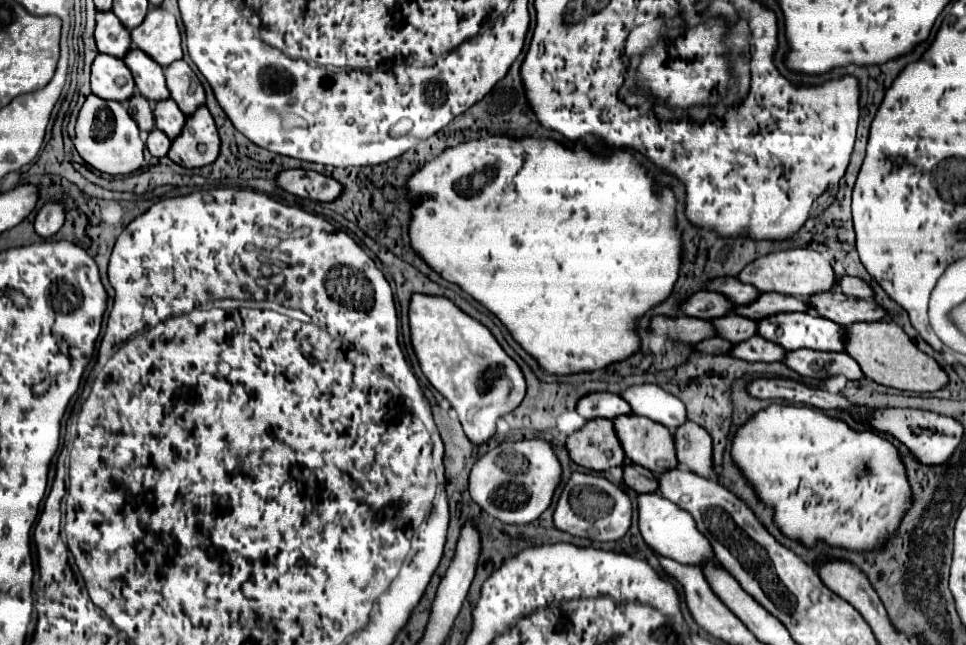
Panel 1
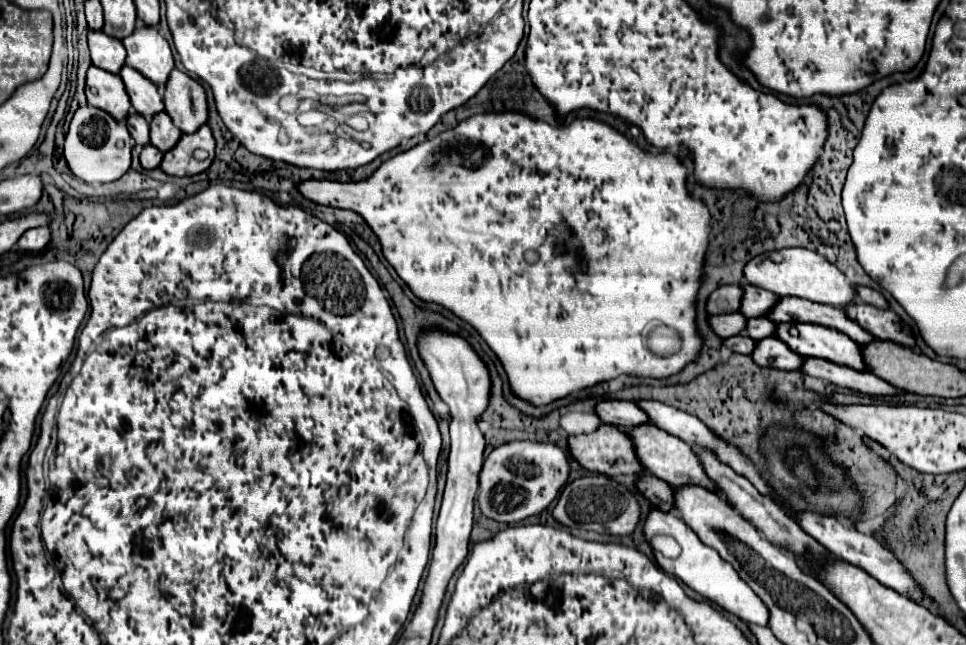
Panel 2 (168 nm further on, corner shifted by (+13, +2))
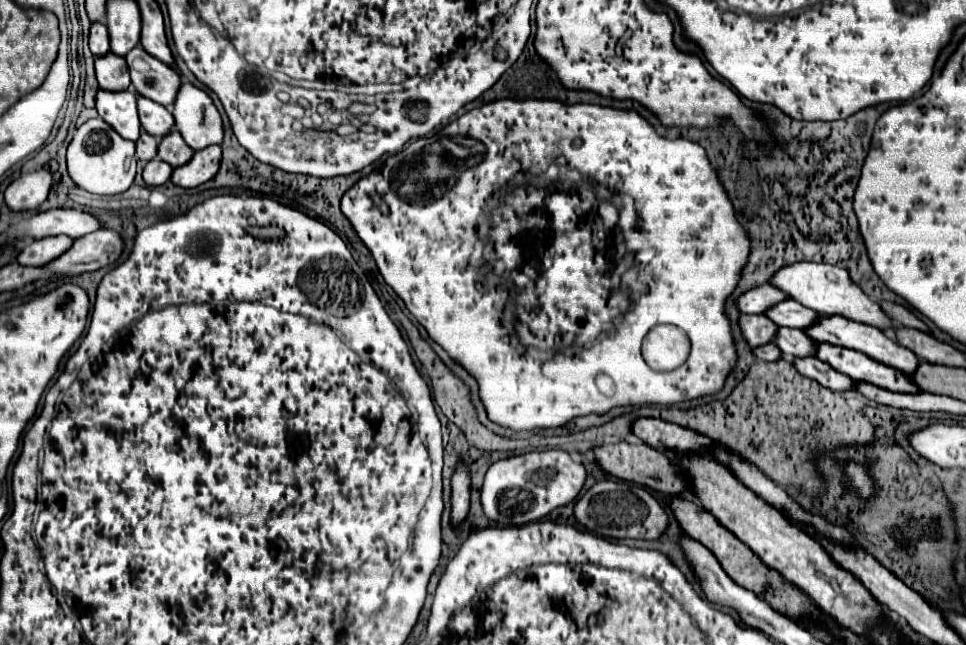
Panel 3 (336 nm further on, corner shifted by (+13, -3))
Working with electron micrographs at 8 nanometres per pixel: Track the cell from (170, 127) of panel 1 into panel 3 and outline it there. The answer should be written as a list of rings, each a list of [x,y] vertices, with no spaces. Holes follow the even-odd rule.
[[[173,128],[173,132],[169,132],[169,136],[163,136],[159,140],[157,158],[171,164],[173,168],[177,168],[179,164],[185,164],[191,156],[193,156],[193,148],[189,148],[185,144],[185,140],[181,138],[181,134],[175,128]]]

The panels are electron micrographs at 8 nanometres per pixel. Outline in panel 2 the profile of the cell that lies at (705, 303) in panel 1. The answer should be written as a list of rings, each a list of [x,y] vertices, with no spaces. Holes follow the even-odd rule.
[[[723,285],[719,287],[707,301],[709,315],[721,315],[721,313],[735,313],[741,309],[743,301],[743,289],[737,285]]]

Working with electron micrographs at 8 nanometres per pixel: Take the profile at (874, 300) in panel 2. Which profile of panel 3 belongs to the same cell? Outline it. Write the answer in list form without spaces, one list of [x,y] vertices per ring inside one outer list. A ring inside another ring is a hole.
[[[879,302],[879,304],[881,304],[881,310],[893,320],[895,326],[907,326],[907,328],[917,328],[917,330],[927,332],[927,326],[917,316],[913,316],[907,308],[893,302]]]

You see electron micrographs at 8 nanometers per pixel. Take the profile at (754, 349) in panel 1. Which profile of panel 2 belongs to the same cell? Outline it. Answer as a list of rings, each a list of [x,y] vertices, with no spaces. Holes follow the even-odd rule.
[[[761,339],[757,341],[757,347],[753,351],[753,361],[761,367],[775,367],[775,369],[785,369],[785,371],[797,371],[803,365],[803,357],[791,351],[781,339]]]

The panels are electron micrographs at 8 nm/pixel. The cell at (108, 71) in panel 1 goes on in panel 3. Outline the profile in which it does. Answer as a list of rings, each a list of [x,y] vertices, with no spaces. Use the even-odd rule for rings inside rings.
[[[103,88],[97,90],[95,106],[99,116],[113,126],[123,138],[137,140],[141,132],[137,106],[135,106],[135,94],[129,90],[125,92],[105,92]]]

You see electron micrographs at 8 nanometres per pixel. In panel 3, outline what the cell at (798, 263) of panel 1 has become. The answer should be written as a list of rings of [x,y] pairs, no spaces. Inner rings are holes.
[[[797,262],[789,264],[773,274],[773,280],[769,280],[775,288],[781,288],[789,298],[797,300],[799,304],[805,304],[807,308],[813,308],[819,314],[841,314],[849,320],[857,320],[875,328],[881,328],[883,332],[889,332],[893,328],[891,320],[885,316],[885,312],[879,308],[877,302],[869,300],[863,290],[851,282],[849,274],[843,268],[831,266],[831,264],[819,264],[819,262]]]

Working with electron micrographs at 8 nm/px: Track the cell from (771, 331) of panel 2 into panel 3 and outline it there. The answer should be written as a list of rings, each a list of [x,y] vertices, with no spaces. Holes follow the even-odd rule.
[[[779,328],[773,344],[779,346],[783,356],[815,356],[815,342],[797,328]]]

